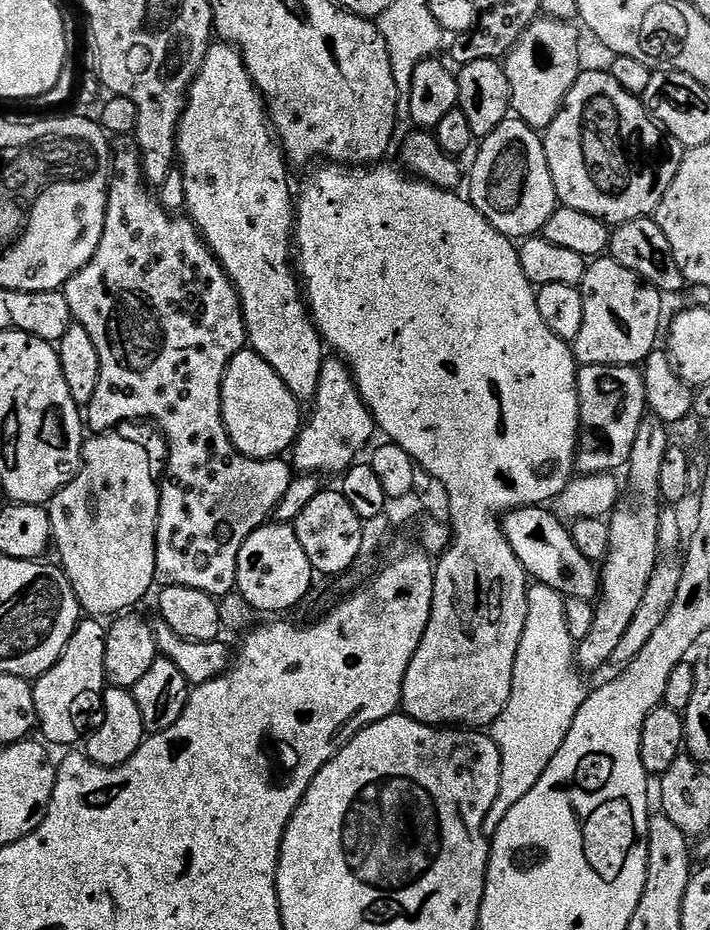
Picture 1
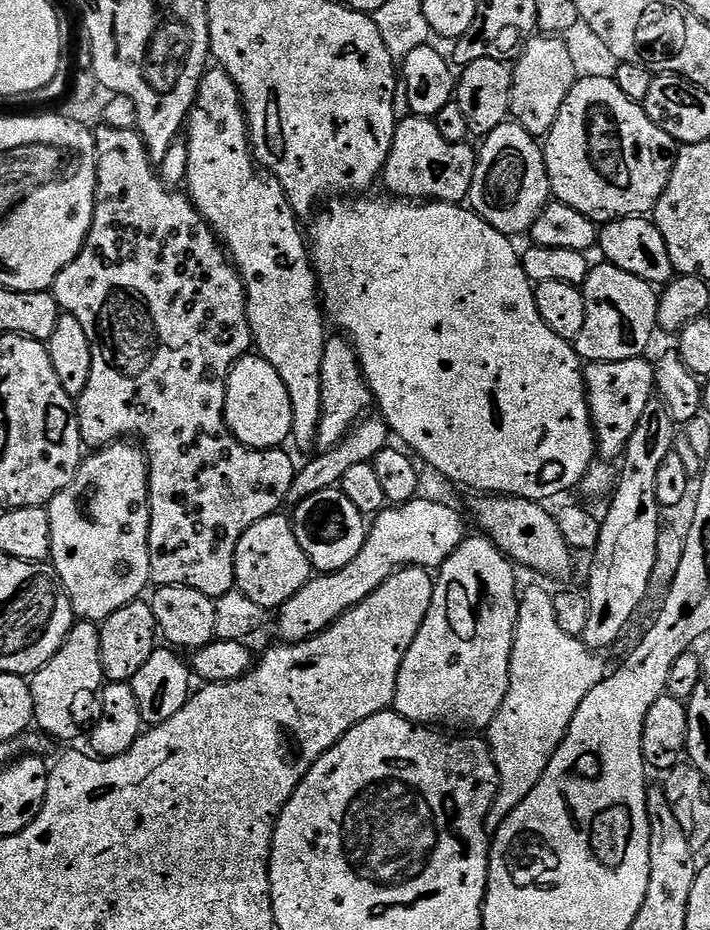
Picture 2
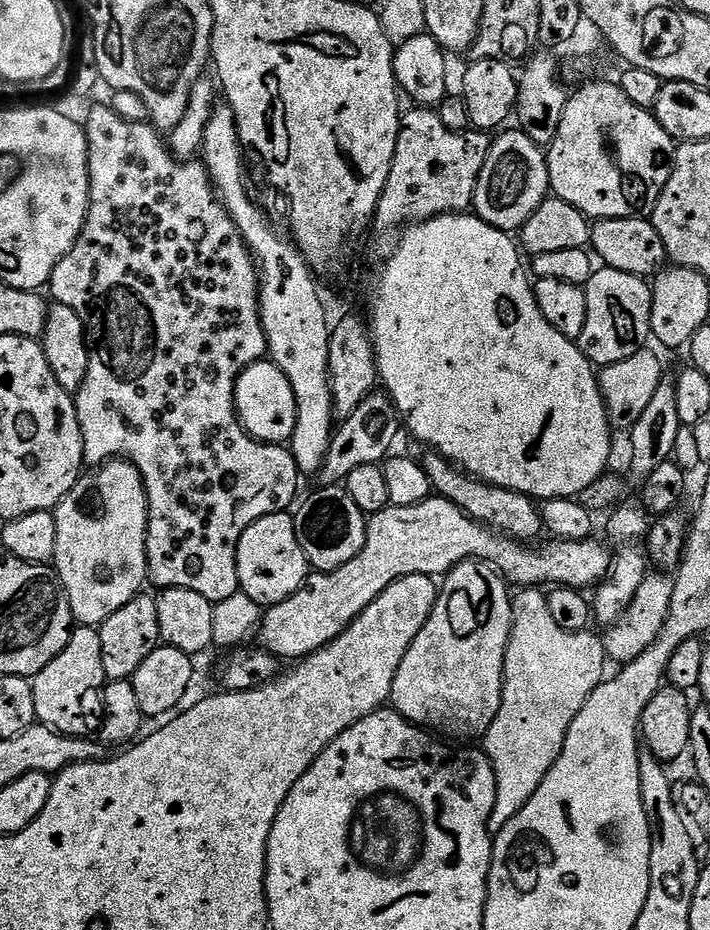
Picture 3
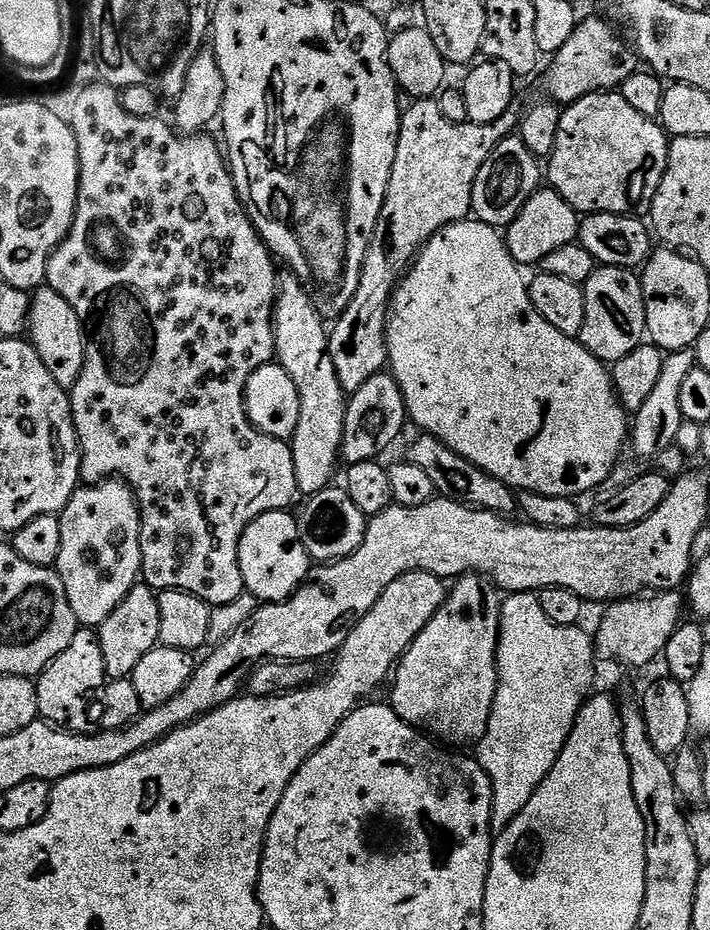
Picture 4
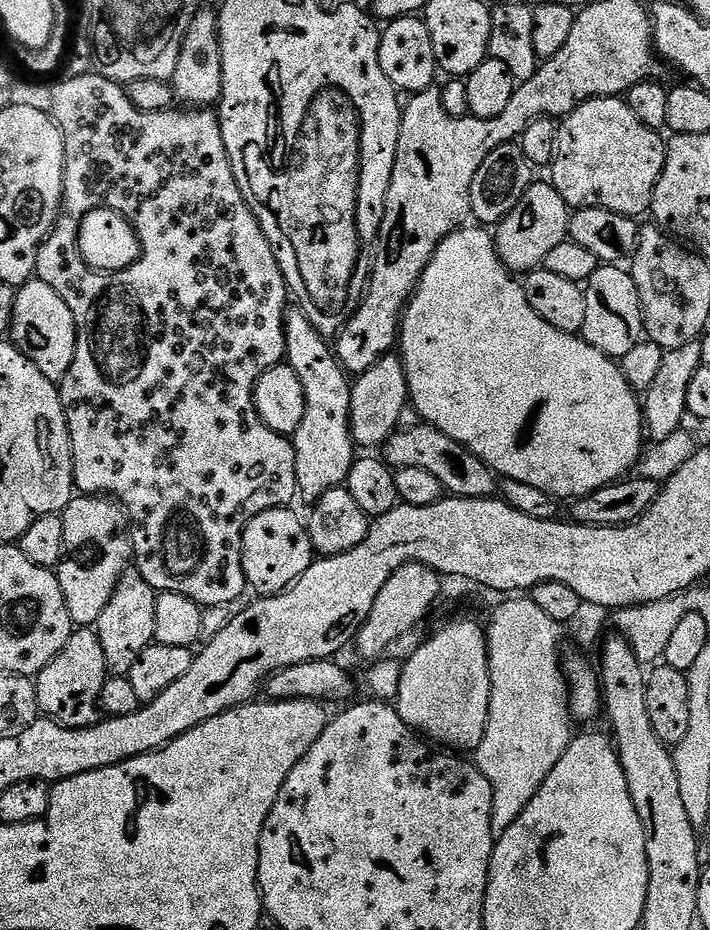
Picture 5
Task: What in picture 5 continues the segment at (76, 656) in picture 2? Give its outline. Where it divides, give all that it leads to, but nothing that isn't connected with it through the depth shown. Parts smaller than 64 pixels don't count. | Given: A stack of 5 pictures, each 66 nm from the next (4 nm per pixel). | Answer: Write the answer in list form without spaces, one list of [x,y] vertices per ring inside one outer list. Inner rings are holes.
[[[77,627],[66,646],[62,646],[60,653],[34,678],[41,713],[64,728],[90,727],[98,719],[102,686],[108,681],[109,675],[106,654],[102,651],[102,642],[98,642],[95,627]]]

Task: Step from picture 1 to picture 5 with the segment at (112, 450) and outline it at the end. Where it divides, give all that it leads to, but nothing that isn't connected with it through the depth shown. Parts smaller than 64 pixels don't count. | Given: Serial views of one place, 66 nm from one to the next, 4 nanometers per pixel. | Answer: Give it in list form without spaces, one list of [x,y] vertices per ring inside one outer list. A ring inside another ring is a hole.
[[[83,494],[72,499],[64,507],[62,515],[64,517],[64,557],[60,560],[59,568],[55,569],[55,574],[62,586],[62,598],[66,598],[66,610],[70,614],[73,625],[92,626],[102,614],[102,610],[106,610],[106,602],[110,602],[122,574],[128,571],[134,560],[128,516],[111,498]]]

